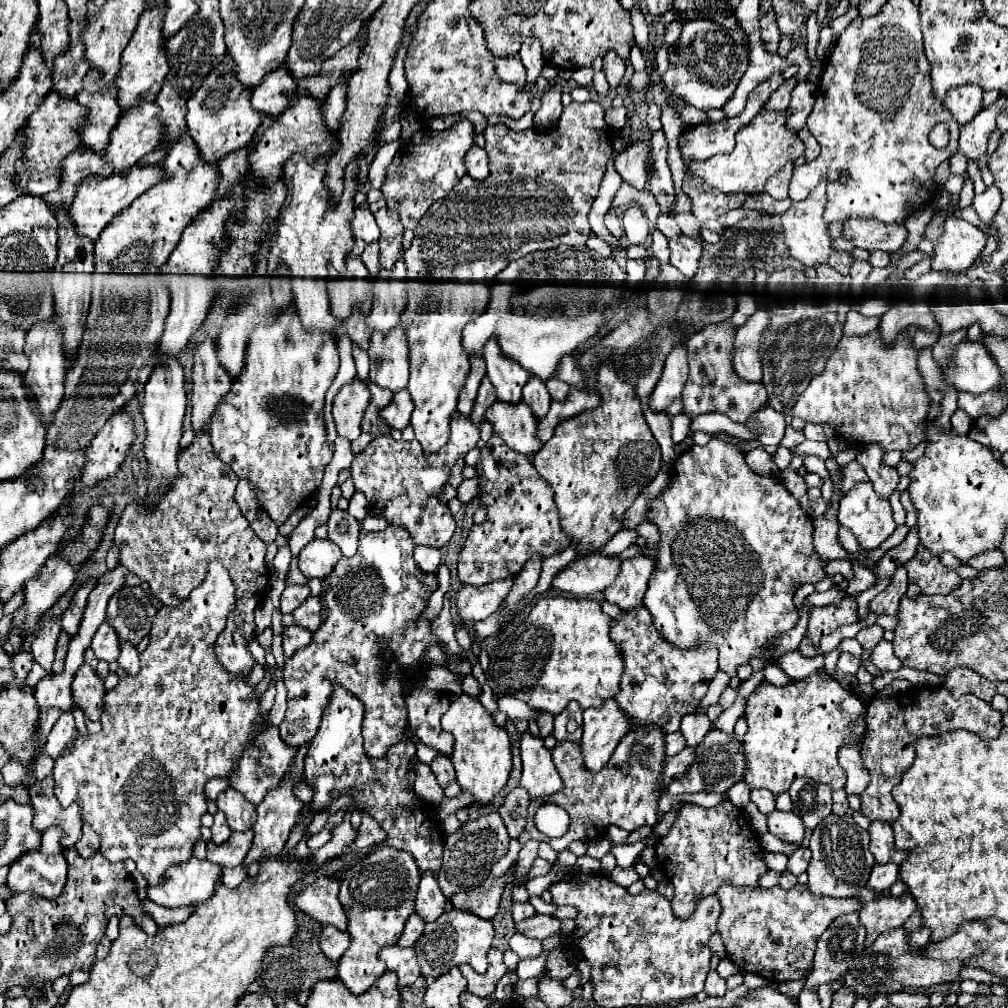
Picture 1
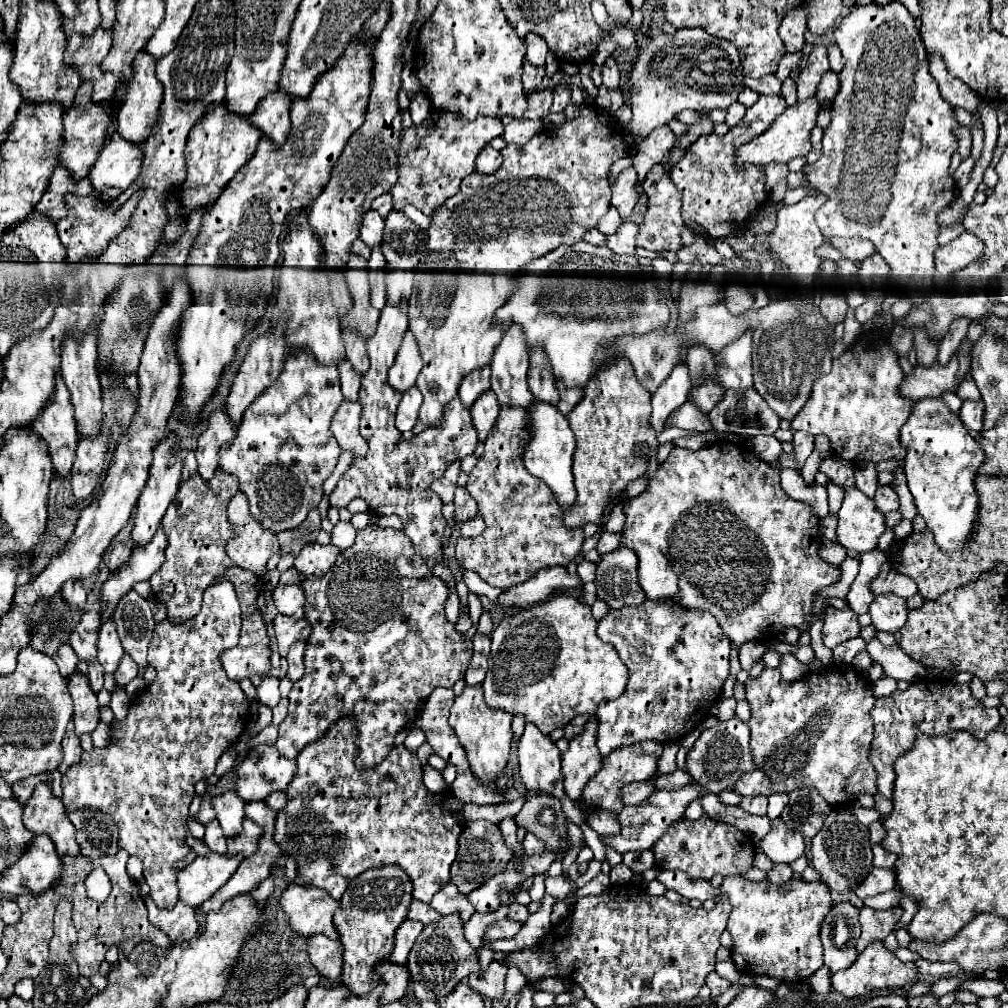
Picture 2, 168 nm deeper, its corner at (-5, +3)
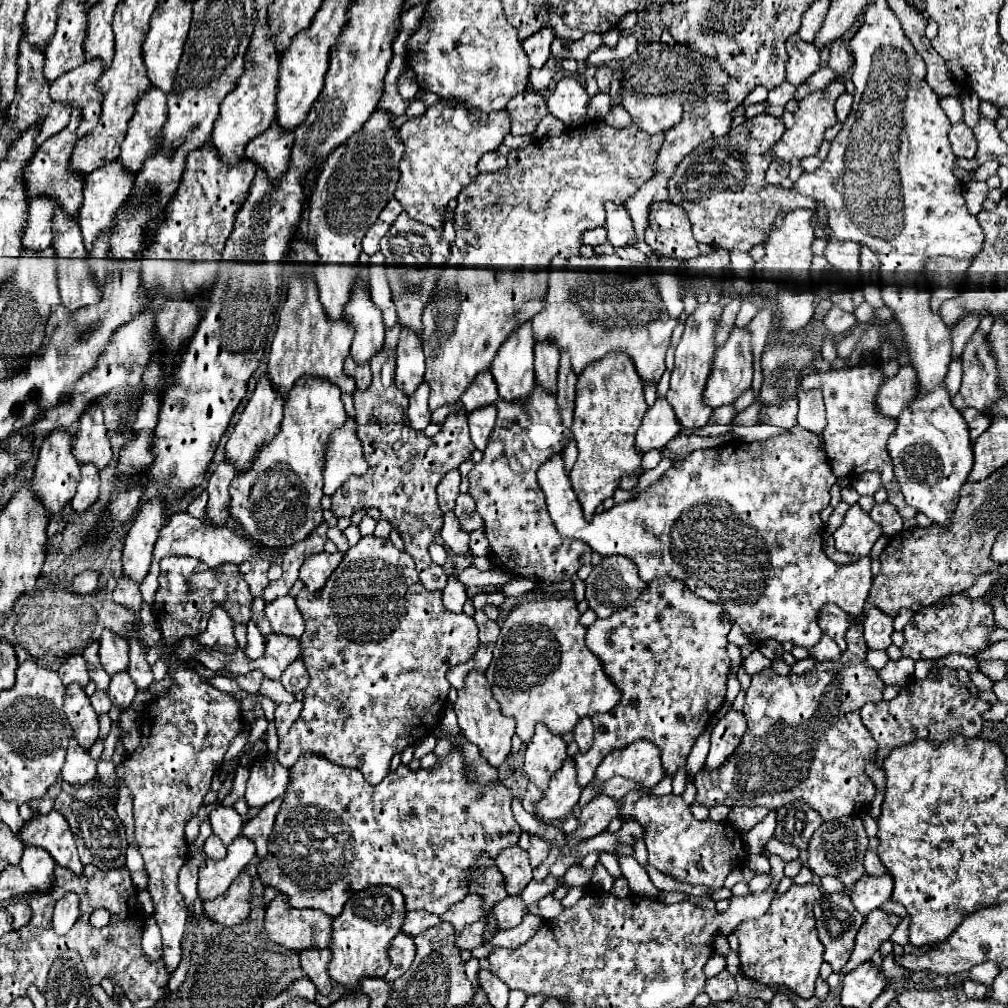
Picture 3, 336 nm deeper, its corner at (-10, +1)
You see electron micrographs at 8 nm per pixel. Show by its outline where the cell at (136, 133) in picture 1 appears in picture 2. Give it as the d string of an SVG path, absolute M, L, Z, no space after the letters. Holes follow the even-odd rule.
M113 133L89 171L89 179L103 199L115 199L137 179L141 163L143 143L125 141L119 133Z

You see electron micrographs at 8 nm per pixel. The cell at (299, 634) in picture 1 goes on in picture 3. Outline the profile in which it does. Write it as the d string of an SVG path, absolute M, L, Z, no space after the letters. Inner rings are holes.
M296 659L282 675L280 683L284 685L284 689L288 693L298 693L298 691L304 691L306 685L308 685L308 673L306 673L306 667L302 665L302 659Z

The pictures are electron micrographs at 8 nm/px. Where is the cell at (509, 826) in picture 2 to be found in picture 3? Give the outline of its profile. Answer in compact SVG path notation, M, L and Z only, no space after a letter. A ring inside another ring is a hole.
M518 845L502 849L496 859L500 873L504 875L504 885L508 895L520 895L520 891L532 881L532 867L526 857L526 851Z

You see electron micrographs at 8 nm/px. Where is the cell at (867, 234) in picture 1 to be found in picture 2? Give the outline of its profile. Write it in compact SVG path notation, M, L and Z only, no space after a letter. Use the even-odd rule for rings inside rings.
M833 237L831 245L835 245L847 259L851 261L863 261L869 255L877 253L875 245L869 239L857 239L857 237Z

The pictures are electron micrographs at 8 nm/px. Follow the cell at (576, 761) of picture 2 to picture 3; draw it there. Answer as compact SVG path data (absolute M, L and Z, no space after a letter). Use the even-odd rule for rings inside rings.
M566 759L562 769L558 769L558 773L554 773L554 777L550 779L544 797L536 803L534 807L536 819L540 819L544 825L564 819L568 813L572 813L574 805L580 799L580 793L582 789L578 789L576 785L574 763Z

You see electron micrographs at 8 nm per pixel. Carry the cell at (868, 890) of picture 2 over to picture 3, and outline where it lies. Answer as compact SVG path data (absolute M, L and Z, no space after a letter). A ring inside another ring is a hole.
M888 873L882 877L864 875L860 881L854 883L850 891L850 899L854 907L860 911L860 915L866 917L882 903L886 903L890 899L890 893L892 893L892 881Z

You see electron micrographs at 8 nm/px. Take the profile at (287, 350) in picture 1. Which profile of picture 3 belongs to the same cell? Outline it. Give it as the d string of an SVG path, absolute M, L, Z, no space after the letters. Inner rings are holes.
M302 377L290 391L282 429L274 441L258 451L250 471L236 475L230 487L230 515L234 521L240 521L242 531L250 539L282 549L306 539L322 523L322 457L330 433L346 421L340 397L342 393L334 383Z

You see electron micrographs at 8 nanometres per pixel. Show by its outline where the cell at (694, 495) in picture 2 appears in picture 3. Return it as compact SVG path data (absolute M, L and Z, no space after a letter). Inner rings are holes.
M800 425L790 427L776 439L754 443L730 441L716 449L694 451L670 467L636 499L614 505L610 511L594 515L590 521L582 517L576 493L564 473L562 455L552 457L542 465L538 481L560 535L584 541L602 557L622 555L632 559L640 579L646 583L662 575L680 579L698 597L724 605L732 623L738 625L750 641L790 641L798 647L810 649L820 641L816 613L822 605L834 603L848 615L858 617L870 593L869 556L840 567L824 555L824 523L820 519L820 511L830 503L830 487L836 483L836 477L827 461L822 435Z

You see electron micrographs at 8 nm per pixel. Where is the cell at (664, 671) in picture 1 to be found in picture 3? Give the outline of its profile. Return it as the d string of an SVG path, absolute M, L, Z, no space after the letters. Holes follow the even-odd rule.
M660 577L648 583L648 589L640 593L640 597L622 611L612 613L608 619L596 619L586 633L586 647L602 661L606 675L620 689L622 697L618 705L608 713L596 713L592 717L594 723L594 745L586 753L576 753L572 757L578 775L578 787L586 787L600 761L616 749L622 749L638 739L648 739L656 743L662 751L662 767L670 771L670 779L674 779L680 767L686 767L686 759L696 739L704 733L706 725L714 717L714 713L726 701L726 677L730 669L730 657L726 653L728 631L732 627L732 619L718 603L708 603L706 599L696 597L682 581L672 577Z

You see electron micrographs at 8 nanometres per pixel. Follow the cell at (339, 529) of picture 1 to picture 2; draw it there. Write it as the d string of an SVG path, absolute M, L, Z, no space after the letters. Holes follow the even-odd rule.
M339 521L331 533L331 543L343 551L355 543L355 535L357 535L357 529L351 523Z

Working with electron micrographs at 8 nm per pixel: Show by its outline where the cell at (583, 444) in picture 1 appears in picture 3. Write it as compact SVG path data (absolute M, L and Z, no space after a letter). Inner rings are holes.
M610 353L588 365L578 377L576 407L572 433L578 447L578 459L570 473L574 493L582 505L584 517L592 517L604 499L612 497L620 487L622 473L640 469L642 457L634 447L636 431L648 409L644 401L644 385L626 353Z

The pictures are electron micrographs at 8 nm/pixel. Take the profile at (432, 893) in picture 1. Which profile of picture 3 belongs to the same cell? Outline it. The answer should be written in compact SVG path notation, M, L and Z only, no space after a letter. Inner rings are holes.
M410 911L406 913L406 919L402 923L402 933L416 937L420 933L424 933L428 927L434 927L440 923L438 915L430 915L430 913L422 913L422 911Z

